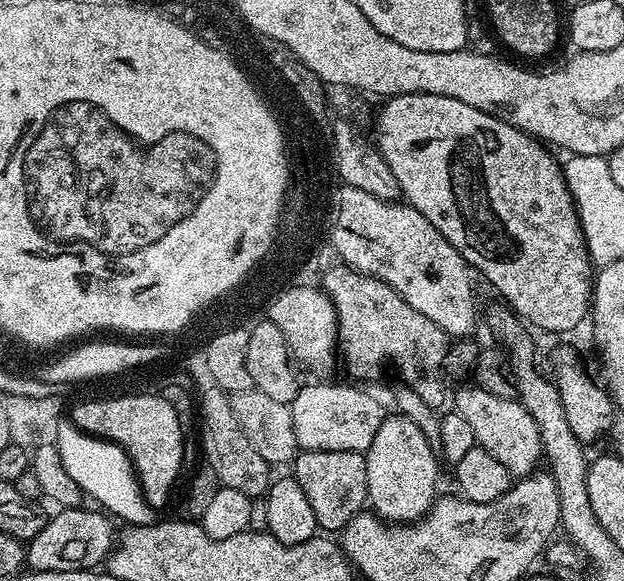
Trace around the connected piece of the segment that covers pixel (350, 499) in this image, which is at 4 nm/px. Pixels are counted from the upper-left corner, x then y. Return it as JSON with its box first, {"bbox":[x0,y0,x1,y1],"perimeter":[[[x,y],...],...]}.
{"bbox":[292,450,367,533],"perimeter":[[[302,450],[292,461],[292,475],[296,482],[300,482],[300,490],[304,490],[304,495],[308,497],[312,514],[316,514],[316,522],[323,533],[341,533],[347,522],[367,507],[366,458],[363,453],[348,450]]]}

